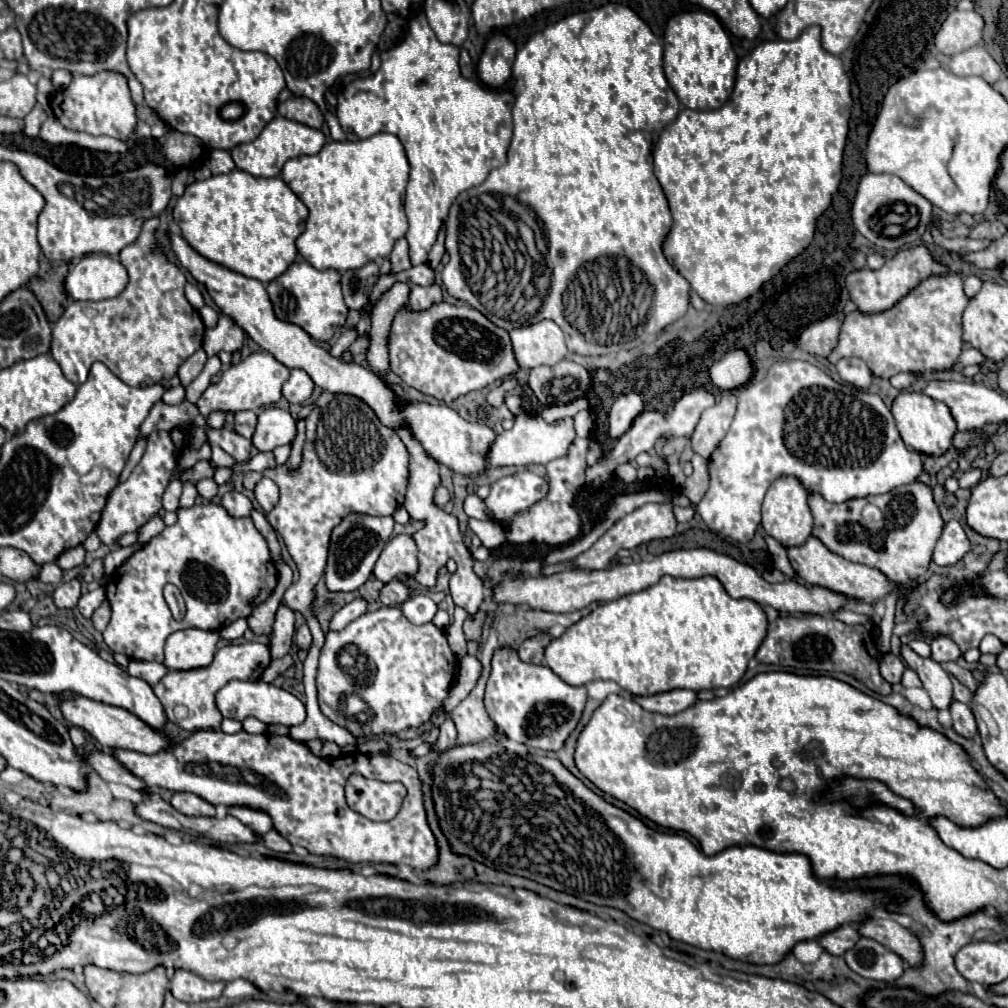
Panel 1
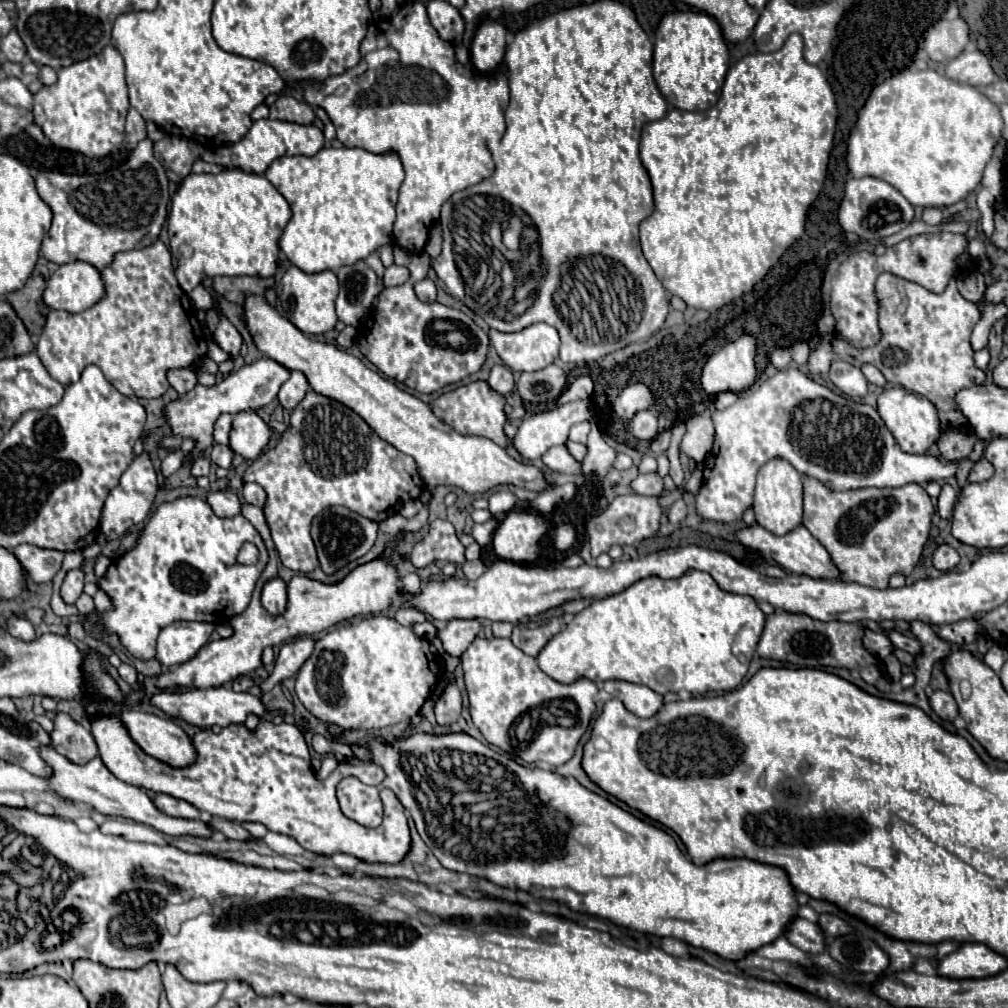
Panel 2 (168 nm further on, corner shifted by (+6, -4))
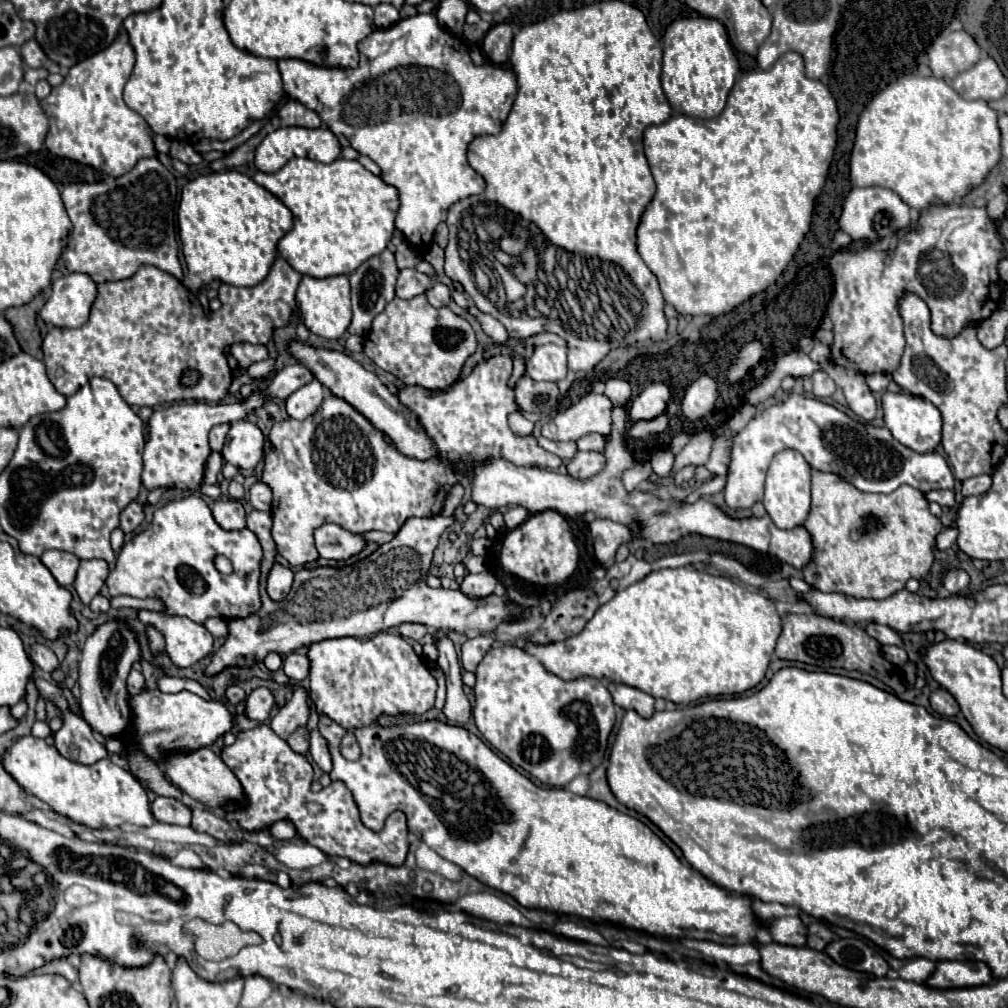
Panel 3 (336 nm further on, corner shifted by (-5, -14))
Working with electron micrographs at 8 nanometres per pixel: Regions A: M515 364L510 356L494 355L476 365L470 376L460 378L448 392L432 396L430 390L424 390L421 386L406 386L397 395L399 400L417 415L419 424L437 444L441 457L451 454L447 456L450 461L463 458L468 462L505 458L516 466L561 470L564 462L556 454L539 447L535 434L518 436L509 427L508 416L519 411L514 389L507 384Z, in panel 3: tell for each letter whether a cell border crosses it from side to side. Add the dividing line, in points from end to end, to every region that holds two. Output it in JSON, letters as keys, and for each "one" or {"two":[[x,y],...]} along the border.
{"A":"one"}

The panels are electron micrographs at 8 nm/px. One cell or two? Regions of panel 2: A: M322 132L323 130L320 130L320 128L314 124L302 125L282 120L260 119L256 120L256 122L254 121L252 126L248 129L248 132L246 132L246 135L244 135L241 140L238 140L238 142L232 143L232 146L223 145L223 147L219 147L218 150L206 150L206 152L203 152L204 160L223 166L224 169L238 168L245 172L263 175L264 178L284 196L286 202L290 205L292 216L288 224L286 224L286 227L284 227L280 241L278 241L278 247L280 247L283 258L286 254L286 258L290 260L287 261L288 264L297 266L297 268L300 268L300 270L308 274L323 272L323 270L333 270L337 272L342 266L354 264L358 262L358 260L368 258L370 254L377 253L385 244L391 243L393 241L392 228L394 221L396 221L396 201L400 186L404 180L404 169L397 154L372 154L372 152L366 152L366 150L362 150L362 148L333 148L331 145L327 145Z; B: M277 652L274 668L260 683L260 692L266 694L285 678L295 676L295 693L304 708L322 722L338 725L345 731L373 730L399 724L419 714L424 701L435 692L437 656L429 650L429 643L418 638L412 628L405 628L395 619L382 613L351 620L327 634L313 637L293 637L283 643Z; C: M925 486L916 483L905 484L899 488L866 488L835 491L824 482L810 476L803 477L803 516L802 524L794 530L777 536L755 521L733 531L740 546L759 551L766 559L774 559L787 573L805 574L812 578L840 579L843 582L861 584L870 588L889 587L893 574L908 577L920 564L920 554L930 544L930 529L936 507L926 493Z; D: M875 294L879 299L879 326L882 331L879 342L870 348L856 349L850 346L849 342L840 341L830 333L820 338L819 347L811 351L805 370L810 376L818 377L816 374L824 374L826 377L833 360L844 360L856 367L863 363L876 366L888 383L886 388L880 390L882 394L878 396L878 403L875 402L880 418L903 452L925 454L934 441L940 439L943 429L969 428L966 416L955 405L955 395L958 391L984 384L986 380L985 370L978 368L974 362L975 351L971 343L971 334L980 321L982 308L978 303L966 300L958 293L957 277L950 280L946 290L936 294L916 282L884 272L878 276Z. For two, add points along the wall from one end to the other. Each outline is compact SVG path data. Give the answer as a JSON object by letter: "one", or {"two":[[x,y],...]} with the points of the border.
{"A":{"two":[[327,145],[322,146],[313,155],[281,155],[263,171],[263,175]]},"B":{"two":[[316,636],[311,653],[295,675]]},"C":{"two":[[801,524],[825,549],[832,563],[839,571],[839,578]]},"D":{"two":[[888,385],[896,384],[927,397],[936,408],[940,425],[943,428]]}}

